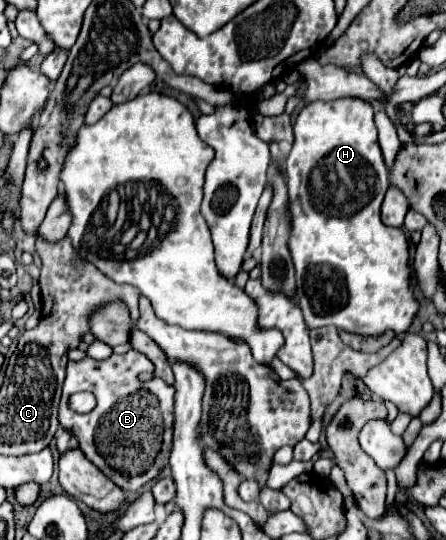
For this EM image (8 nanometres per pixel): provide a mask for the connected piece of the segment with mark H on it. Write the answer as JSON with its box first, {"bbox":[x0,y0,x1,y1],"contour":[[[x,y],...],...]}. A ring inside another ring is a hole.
{"bbox":[286,98,420,336],"contour":[[[340,98],[332,102],[310,102],[306,104],[294,124],[294,146],[286,158],[286,186],[290,196],[290,214],[292,214],[292,234],[290,234],[290,252],[296,266],[296,302],[304,314],[308,328],[322,328],[322,326],[336,326],[338,330],[346,330],[350,334],[358,336],[380,336],[386,332],[394,332],[396,336],[406,334],[410,324],[414,322],[414,316],[420,308],[412,288],[410,288],[410,252],[408,252],[408,238],[402,228],[390,228],[384,226],[380,217],[380,208],[386,188],[390,184],[390,172],[384,166],[382,152],[376,138],[376,126],[374,126],[374,110],[370,102],[358,100],[358,98]]]}

